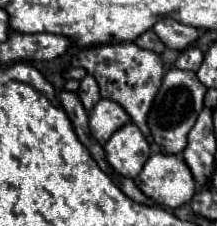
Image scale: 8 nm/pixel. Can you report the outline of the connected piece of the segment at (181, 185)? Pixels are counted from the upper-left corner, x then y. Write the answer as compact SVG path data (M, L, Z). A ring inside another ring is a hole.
M154 153L134 181L146 197L166 209L190 203L196 193L196 181L186 161L178 155Z

